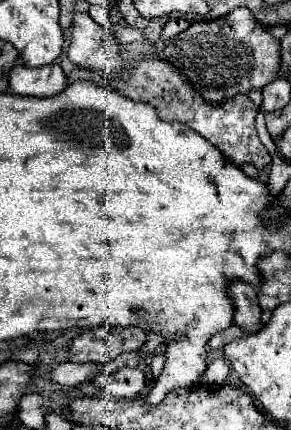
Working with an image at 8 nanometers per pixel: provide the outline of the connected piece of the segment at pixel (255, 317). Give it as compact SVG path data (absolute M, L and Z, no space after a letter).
M232 279L228 283L228 297L232 299L232 305L234 305L234 323L244 333L260 331L262 309L256 299L256 289L246 281Z

